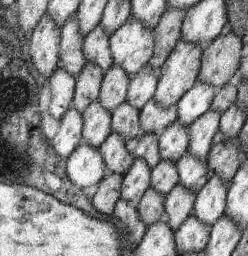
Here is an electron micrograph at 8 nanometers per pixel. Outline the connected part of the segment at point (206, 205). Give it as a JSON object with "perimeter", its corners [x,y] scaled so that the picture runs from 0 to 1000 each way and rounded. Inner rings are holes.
{"perimeter":[[[879,676],[855,680],[794,754],[778,832],[806,848],[815,871],[863,883],[863,871],[907,840],[911,766],[923,719],[887,699]]]}

